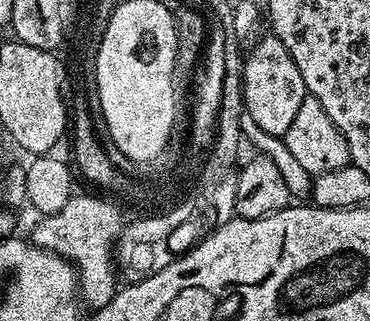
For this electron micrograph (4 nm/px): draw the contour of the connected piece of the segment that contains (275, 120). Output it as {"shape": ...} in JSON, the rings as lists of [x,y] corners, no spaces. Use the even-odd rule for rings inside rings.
{"shape":[[[265,34],[243,57],[243,99],[244,112],[270,136],[283,137],[290,128],[298,106],[304,101],[306,89],[302,82],[302,74],[298,74],[298,66],[294,66],[294,58],[282,46],[279,38]]]}

